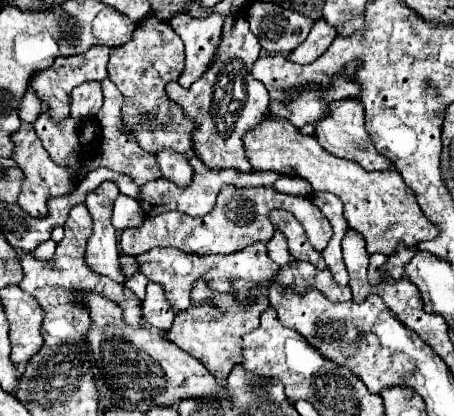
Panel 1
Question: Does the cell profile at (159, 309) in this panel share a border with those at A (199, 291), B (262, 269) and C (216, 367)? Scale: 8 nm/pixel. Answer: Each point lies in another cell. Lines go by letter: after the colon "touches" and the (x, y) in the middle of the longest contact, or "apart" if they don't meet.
A: apart
B: touches (165, 294)
C: touches (171, 324)

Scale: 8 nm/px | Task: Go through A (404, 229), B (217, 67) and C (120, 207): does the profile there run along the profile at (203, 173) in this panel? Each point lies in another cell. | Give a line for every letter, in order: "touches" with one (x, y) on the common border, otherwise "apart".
A: touches (268, 170)
B: touches (220, 169)
C: touches (142, 207)

